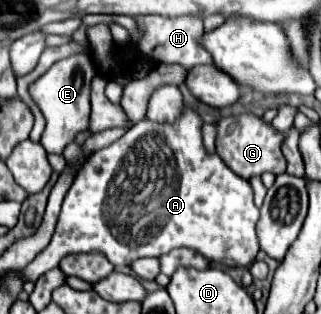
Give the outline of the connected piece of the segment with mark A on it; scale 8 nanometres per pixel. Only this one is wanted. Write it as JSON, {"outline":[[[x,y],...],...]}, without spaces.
{"outline":[[[186,106],[172,124],[146,118],[146,126],[132,126],[120,140],[94,152],[80,168],[64,198],[50,246],[24,268],[22,280],[36,282],[38,276],[58,268],[64,256],[88,252],[102,252],[114,266],[122,266],[144,256],[162,256],[172,248],[188,246],[222,266],[234,268],[252,264],[260,252],[256,236],[260,212],[254,206],[250,182],[236,176],[216,152],[210,154],[204,148],[202,124],[202,116]]]}

